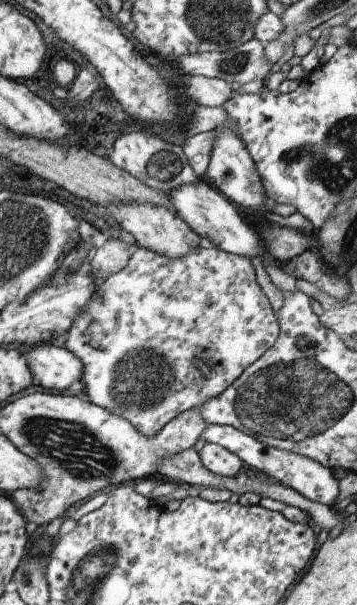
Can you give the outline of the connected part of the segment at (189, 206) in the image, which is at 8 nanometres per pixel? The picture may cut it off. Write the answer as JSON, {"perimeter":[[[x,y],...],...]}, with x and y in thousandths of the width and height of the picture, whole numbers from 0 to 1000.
{"perimeter":[[[566,299],[532,302],[532,306],[507,306],[499,312],[471,316],[476,339],[493,354],[501,354],[563,393],[588,395],[605,410],[633,418],[683,423],[683,425],[745,425],[734,418],[739,405],[728,398],[728,388],[717,379],[706,379],[700,369],[689,369],[655,339],[633,332],[611,316],[588,312]]]}

